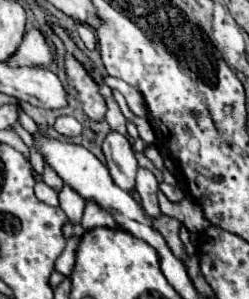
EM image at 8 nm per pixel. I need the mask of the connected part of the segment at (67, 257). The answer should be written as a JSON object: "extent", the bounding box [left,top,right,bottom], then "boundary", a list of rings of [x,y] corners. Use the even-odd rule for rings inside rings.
{"extent":[56,237,80,275],"boundary":[[[70,237],[62,255],[58,257],[56,261],[56,271],[60,271],[62,275],[70,275],[72,273],[72,267],[74,267],[74,259],[76,259],[76,249],[78,249],[78,243],[80,243],[80,237]]]}

